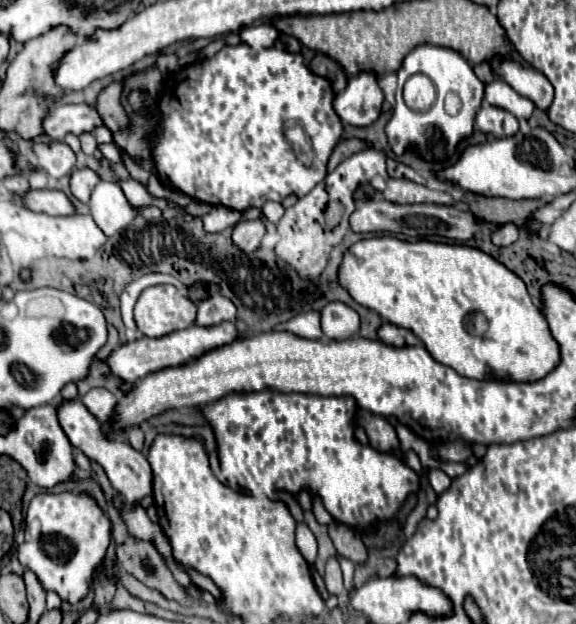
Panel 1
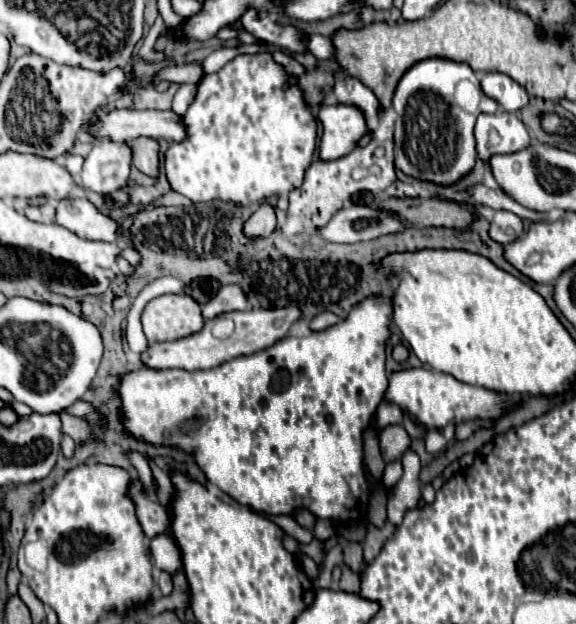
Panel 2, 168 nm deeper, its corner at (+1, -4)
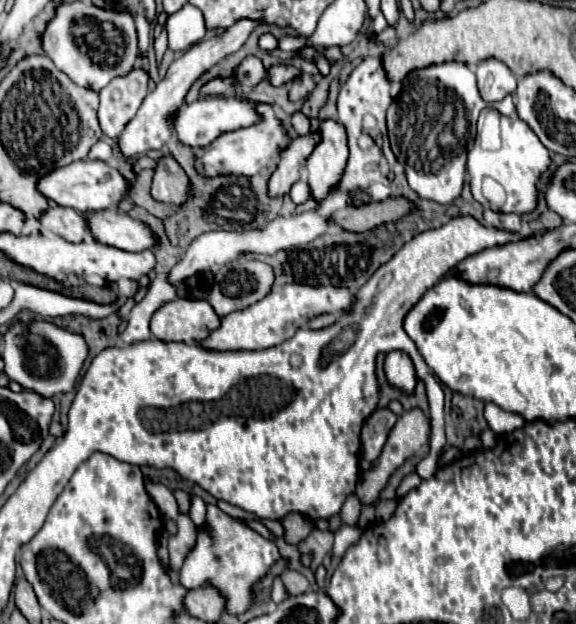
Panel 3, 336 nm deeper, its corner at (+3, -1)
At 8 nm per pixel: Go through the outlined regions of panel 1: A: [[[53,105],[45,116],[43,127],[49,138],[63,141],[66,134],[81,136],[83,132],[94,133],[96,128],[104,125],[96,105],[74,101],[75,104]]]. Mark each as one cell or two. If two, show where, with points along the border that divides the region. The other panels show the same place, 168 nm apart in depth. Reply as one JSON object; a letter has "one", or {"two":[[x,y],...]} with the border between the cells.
{"A":"one"}

